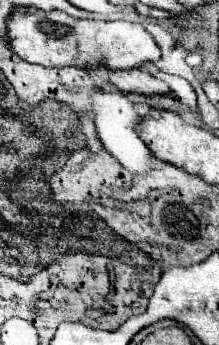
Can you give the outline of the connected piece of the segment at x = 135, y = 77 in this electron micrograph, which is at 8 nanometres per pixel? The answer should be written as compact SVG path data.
M126 69L126 71L108 71L110 83L128 93L140 93L140 95L164 95L168 93L168 85L150 73L144 73L140 69Z

